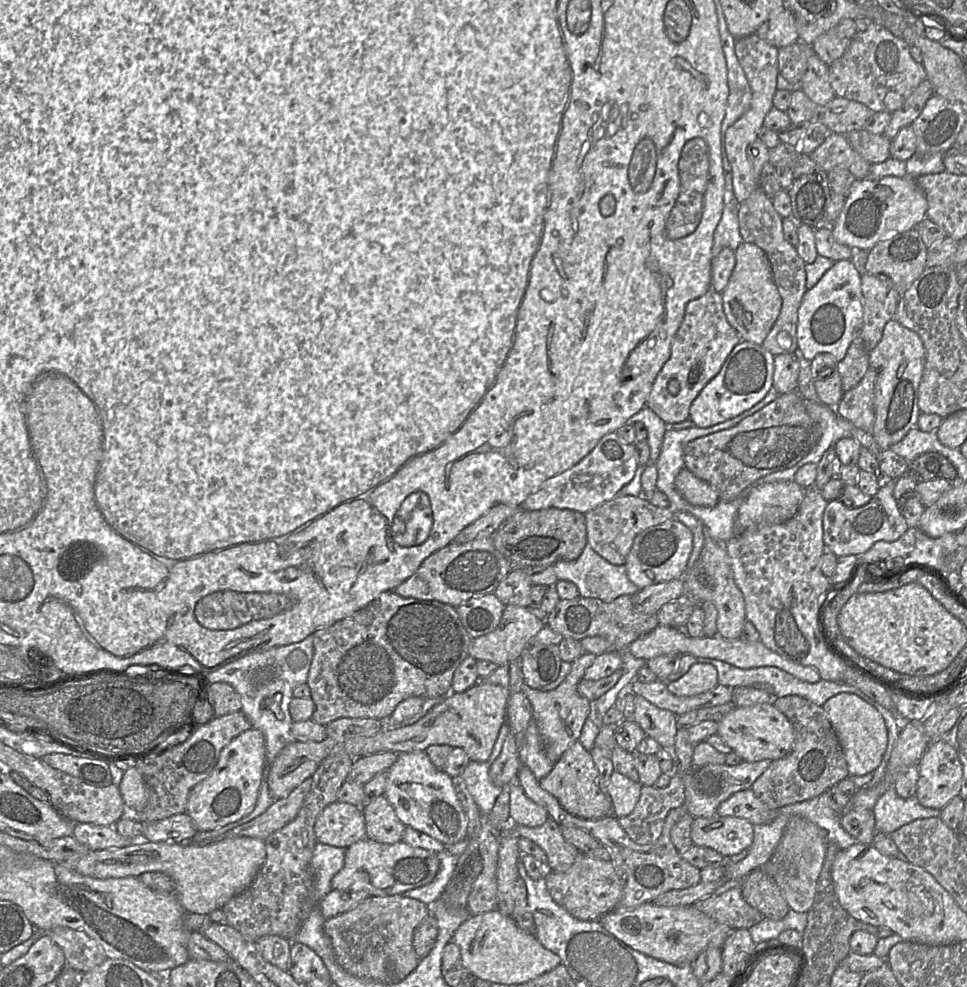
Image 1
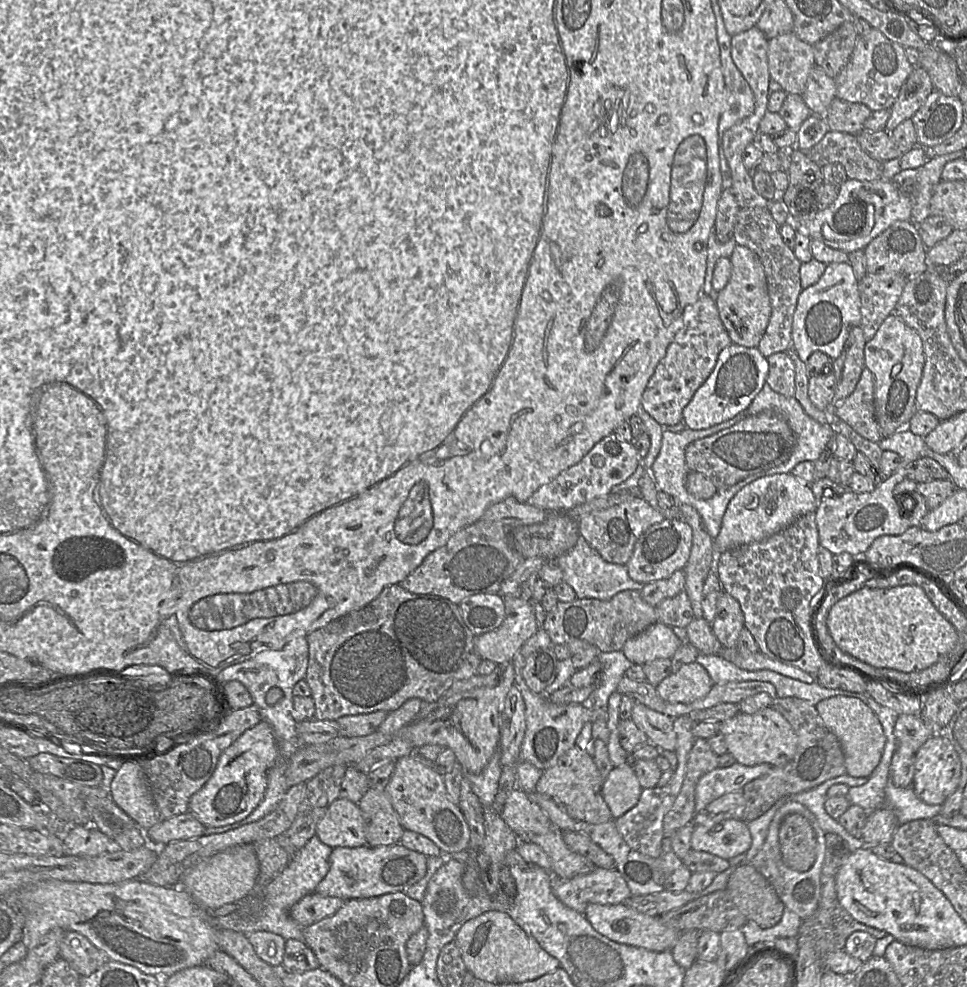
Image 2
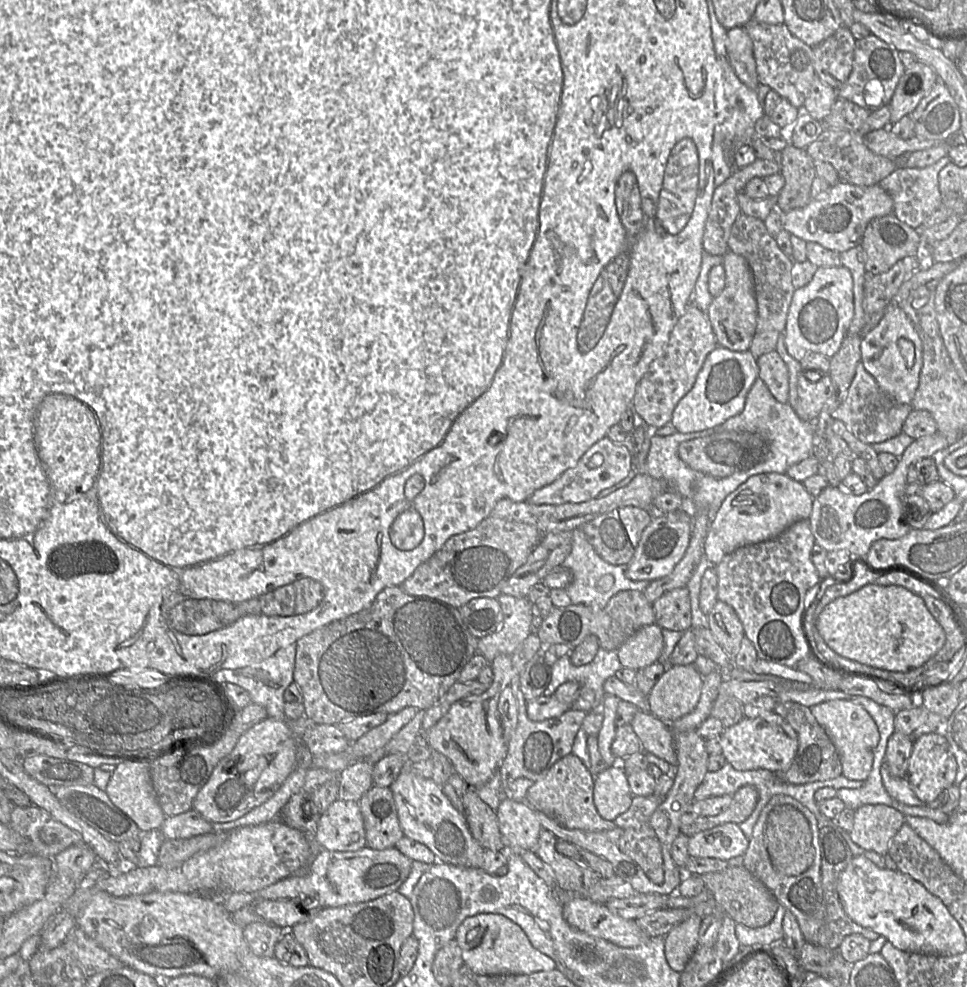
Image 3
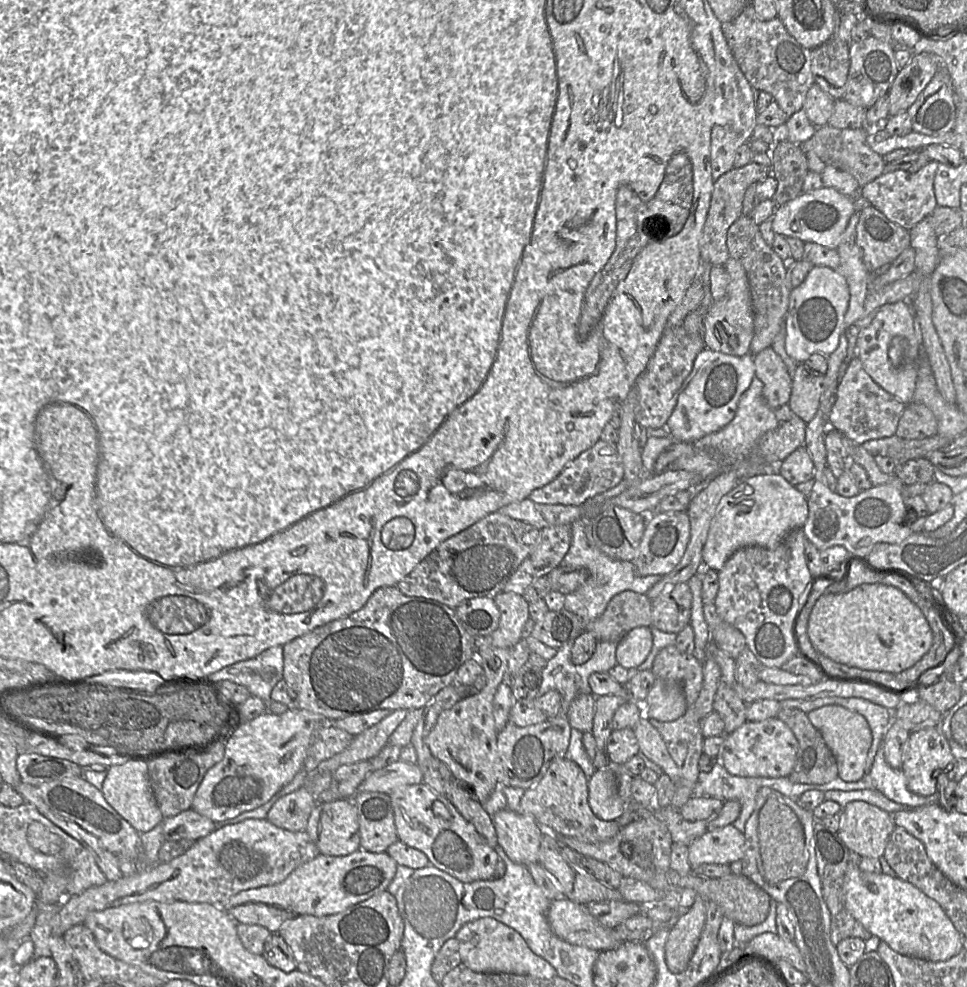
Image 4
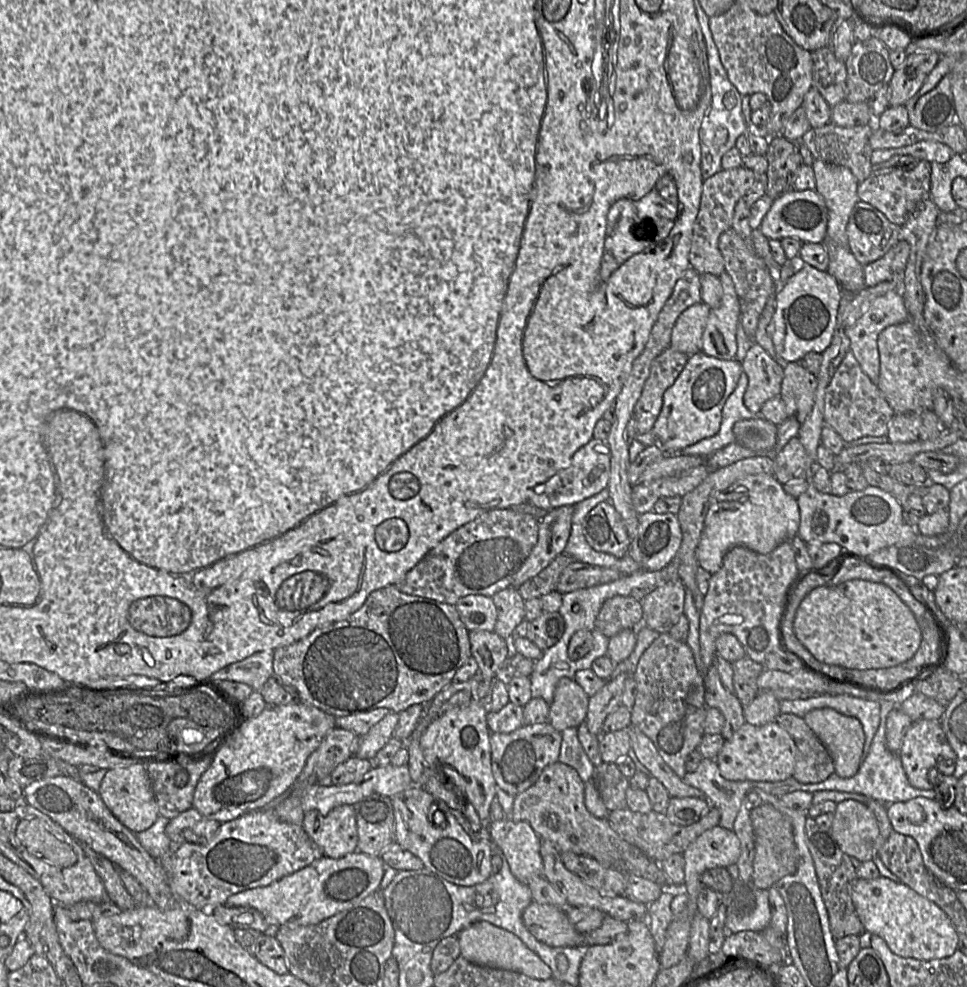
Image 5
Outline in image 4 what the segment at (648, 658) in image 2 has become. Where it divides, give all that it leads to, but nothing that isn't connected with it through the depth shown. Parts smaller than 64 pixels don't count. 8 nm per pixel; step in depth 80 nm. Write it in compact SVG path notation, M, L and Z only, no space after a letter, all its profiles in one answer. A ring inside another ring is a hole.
M648 626L636 627L616 643L616 662L623 668L634 669L645 661L652 646L651 628Z

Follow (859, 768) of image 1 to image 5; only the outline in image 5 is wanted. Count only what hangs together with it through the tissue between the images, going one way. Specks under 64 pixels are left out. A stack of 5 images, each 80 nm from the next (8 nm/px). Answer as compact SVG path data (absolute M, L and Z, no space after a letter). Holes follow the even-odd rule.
M832 708L814 709L804 720L829 752L835 773L841 778L854 776L862 763L865 743L860 721Z

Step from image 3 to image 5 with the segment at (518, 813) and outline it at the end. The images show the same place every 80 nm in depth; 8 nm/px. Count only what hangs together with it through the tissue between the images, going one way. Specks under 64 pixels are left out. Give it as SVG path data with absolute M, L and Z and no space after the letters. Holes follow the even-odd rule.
M504 817L498 821L492 821L489 831L492 842L497 844L503 851L511 873L517 880L529 884L533 877L543 874L543 862L540 853L542 840L528 822L515 822L509 817Z

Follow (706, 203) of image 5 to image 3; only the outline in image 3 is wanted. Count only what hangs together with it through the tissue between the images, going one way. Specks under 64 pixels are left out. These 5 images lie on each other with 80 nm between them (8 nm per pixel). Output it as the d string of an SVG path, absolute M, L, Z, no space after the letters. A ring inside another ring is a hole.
M756 159L743 168L735 168L731 175L715 188L703 235L702 245L705 252L711 255L724 256L729 251L728 239L731 228L736 218L741 214L738 194L744 191L744 187L752 178L765 178L777 173L780 173L779 160Z

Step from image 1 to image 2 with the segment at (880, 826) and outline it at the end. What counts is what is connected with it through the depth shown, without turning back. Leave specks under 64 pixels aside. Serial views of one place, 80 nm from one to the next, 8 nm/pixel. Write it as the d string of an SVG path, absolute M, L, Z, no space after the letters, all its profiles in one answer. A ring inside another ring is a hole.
M891 776L886 785L885 807L891 809L900 825L919 819L933 819L941 814L941 805L928 805L915 793L913 787L896 786Z

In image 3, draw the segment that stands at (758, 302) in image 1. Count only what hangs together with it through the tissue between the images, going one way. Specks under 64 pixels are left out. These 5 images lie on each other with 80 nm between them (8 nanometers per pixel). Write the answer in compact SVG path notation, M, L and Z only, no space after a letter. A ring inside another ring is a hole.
M729 250L723 257L723 266L726 274L725 287L718 296L713 298L707 314L716 336L718 347L724 347L736 352L745 352L750 349L758 319L753 274L748 262L741 255Z

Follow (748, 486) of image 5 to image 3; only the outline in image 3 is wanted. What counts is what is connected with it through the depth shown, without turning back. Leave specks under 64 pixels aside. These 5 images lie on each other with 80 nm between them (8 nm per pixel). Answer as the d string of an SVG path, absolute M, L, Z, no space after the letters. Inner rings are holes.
M764 473L750 477L723 501L704 539L705 555L717 565L735 549L778 537L797 521L808 519L814 497L801 482L786 473Z

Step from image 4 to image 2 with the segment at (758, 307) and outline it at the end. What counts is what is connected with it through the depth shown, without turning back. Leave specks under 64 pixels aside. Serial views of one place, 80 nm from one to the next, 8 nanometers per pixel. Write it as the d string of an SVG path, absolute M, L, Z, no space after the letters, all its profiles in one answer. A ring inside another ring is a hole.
M741 208L736 217L733 233L733 239L737 245L745 246L753 251L764 269L771 302L771 316L757 348L766 358L774 353L792 349L793 316L798 297L803 290L799 271L802 263L796 258L793 250L784 243L779 228L768 208Z

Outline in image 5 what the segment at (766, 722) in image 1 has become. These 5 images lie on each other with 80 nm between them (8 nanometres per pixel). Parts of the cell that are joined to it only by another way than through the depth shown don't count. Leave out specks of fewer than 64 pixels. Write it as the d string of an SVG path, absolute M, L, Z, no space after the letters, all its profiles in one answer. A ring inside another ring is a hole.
M777 721L762 726L745 722L730 739L725 740L716 761L721 775L730 781L783 781L793 775L796 745Z

